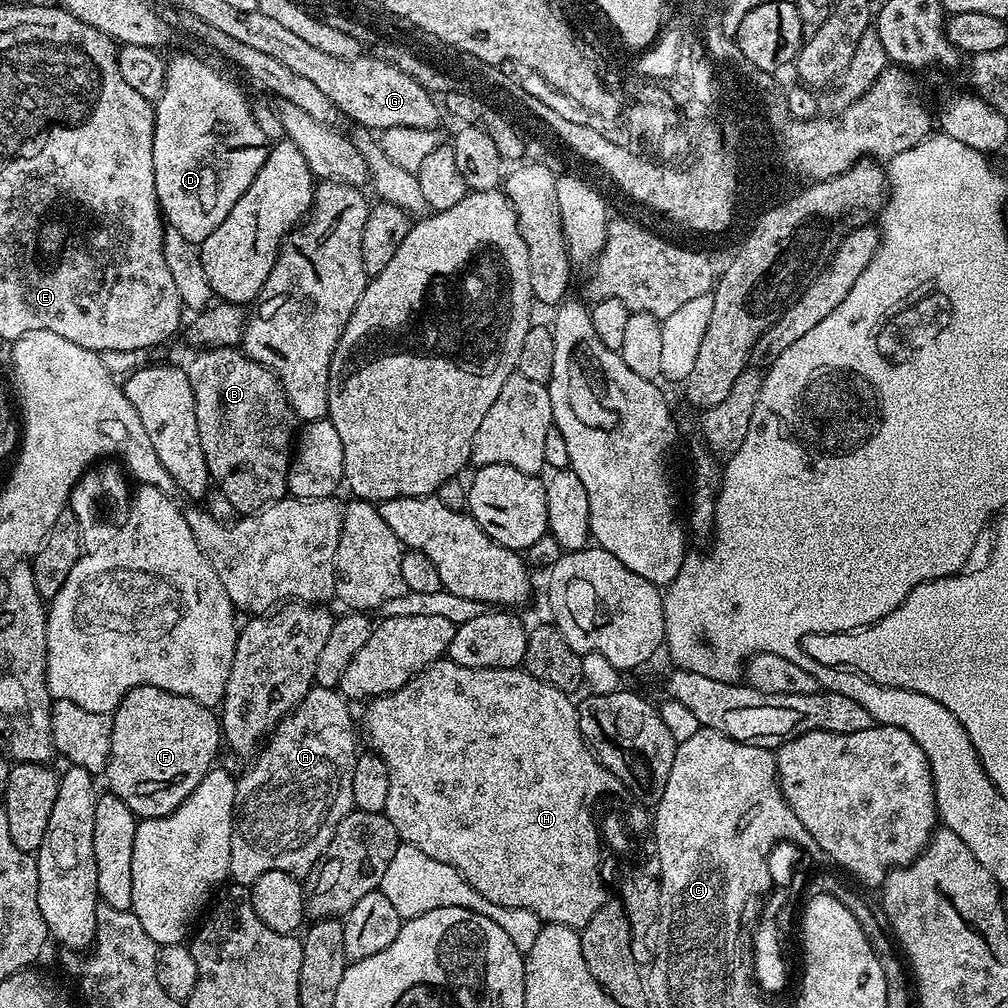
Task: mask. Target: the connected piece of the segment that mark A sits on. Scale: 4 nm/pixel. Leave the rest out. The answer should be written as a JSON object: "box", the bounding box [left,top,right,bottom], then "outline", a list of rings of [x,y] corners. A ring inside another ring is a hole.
{"box":[228,686,358,886],"outline":[[[313,686],[306,694],[306,698],[302,698],[299,706],[294,711],[289,712],[276,725],[274,735],[259,749],[258,755],[251,761],[251,764],[253,763],[252,769],[244,777],[241,775],[237,779],[236,815],[232,822],[230,866],[228,867],[229,877],[235,883],[251,886],[255,884],[258,878],[262,878],[262,874],[266,874],[270,870],[282,870],[297,878],[307,877],[308,873],[319,862],[320,856],[324,853],[326,846],[330,842],[330,838],[334,838],[334,830],[338,830],[338,822],[342,822],[342,818],[346,818],[349,812],[353,811],[354,805],[352,803],[351,790],[353,787],[354,766],[358,757],[358,749],[356,750],[356,736],[352,733],[352,712],[348,707],[350,707],[349,701],[341,696],[336,688]]]}

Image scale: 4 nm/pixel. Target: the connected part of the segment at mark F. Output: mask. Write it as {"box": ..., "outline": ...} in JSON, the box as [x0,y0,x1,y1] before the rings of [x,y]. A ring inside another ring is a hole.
{"box":[102,686,222,820],"outline":[[[138,686],[123,696],[115,712],[111,713],[110,719],[112,721],[110,754],[108,755],[108,764],[104,767],[102,776],[103,779],[108,779],[107,791],[113,796],[122,798],[122,802],[126,802],[126,806],[130,806],[130,810],[137,818],[149,820],[150,818],[158,818],[159,816],[170,814],[193,790],[195,790],[196,787],[199,786],[202,782],[202,778],[206,778],[208,771],[217,763],[216,755],[220,752],[220,744],[222,748],[222,729],[220,727],[219,715],[217,715],[213,709],[202,706],[198,702],[194,702],[194,698],[179,696],[173,692],[162,690],[158,686]]]}

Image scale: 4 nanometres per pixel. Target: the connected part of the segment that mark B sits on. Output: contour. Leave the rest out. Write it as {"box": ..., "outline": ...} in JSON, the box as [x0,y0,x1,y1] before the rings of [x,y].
{"box":[186,347,298,514],"outline":[[[239,347],[209,348],[186,364],[190,386],[194,390],[194,414],[198,418],[198,438],[206,458],[211,483],[226,494],[237,514],[251,514],[289,495],[288,465],[294,455],[294,437],[298,432],[296,413],[292,411],[280,380],[266,366],[244,355]]]}

